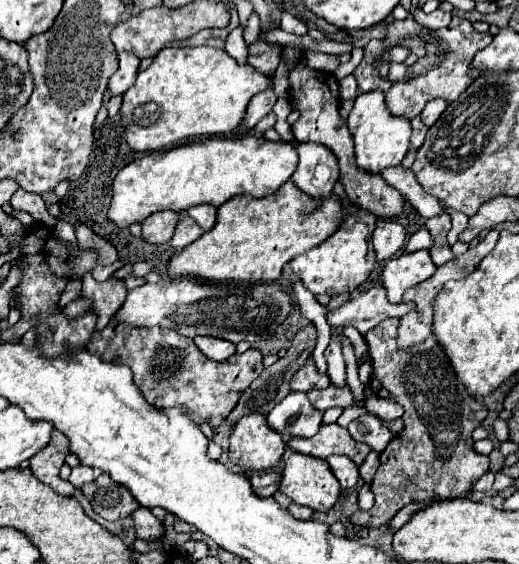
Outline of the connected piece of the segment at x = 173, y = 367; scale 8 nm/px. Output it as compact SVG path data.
M126 324L106 326L102 332L94 332L94 336L92 336L92 340L88 342L86 348L88 348L88 352L94 352L104 362L130 366L130 370L134 374L134 384L140 388L144 400L148 404L152 404L154 408L178 408L192 422L196 422L196 424L206 422L212 428L218 428L226 420L226 416L236 406L240 394L264 370L264 366L262 366L262 352L258 348L250 348L244 354L236 352L234 356L230 356L230 360L216 362L216 360L210 360L210 358L202 356L202 352L198 352L198 348L194 348L192 338L180 336L174 330L158 328L158 326L154 326L154 328L134 328L134 326L126 326Z

